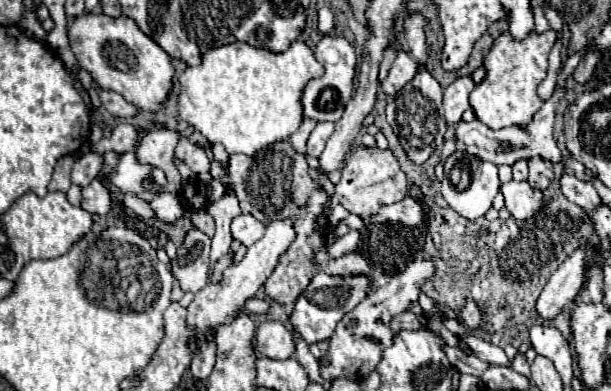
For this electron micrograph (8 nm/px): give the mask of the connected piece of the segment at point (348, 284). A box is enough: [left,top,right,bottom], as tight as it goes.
[289,270,373,344]

